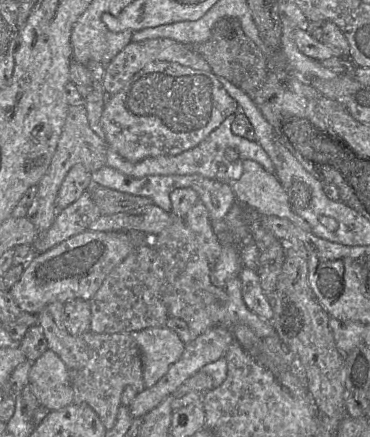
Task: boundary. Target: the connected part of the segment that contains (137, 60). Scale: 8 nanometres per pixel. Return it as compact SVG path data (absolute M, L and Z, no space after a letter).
M168 38L149 39L140 42L131 41L105 66L103 87L107 96L121 91L137 72L154 61L174 62L195 70L211 71L208 63L191 46Z

